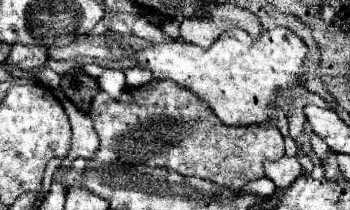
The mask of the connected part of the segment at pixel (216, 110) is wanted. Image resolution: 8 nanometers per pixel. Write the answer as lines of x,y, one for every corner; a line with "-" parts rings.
232,27
210,49
170,41
134,49
132,57
142,69
152,71
152,79
170,79
196,93
224,125
252,125
272,117
272,99
280,89
286,91
300,85
296,75
302,73
306,53
308,47
290,29
274,27
260,33
260,37
250,37
242,29

